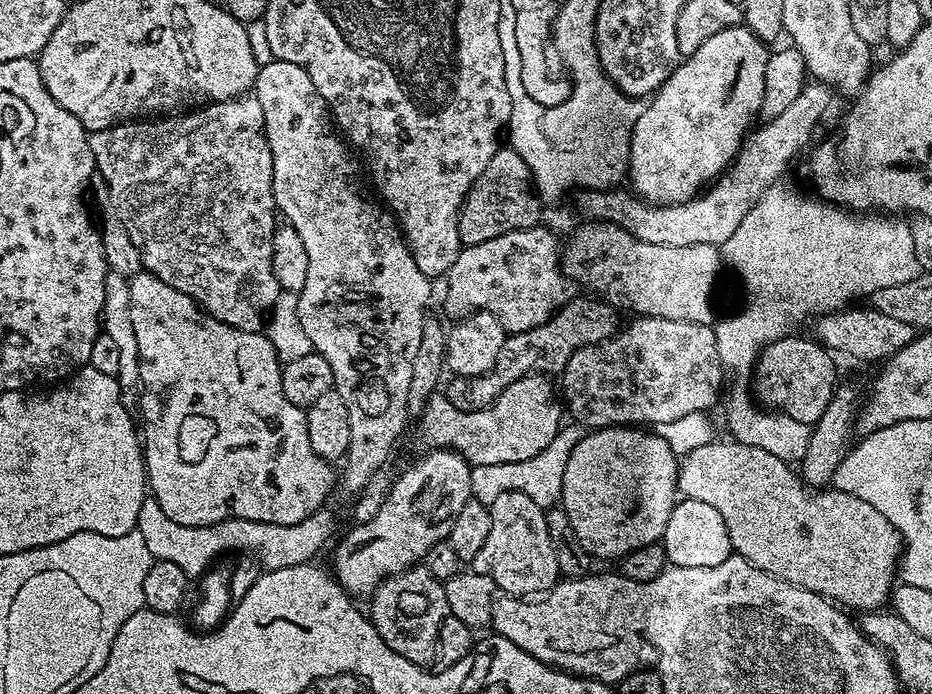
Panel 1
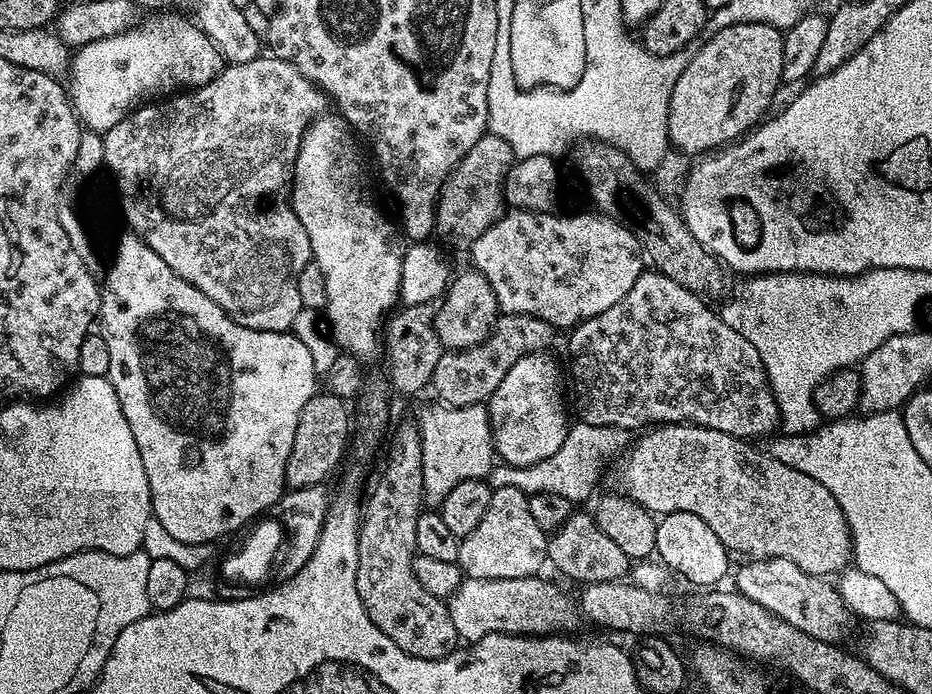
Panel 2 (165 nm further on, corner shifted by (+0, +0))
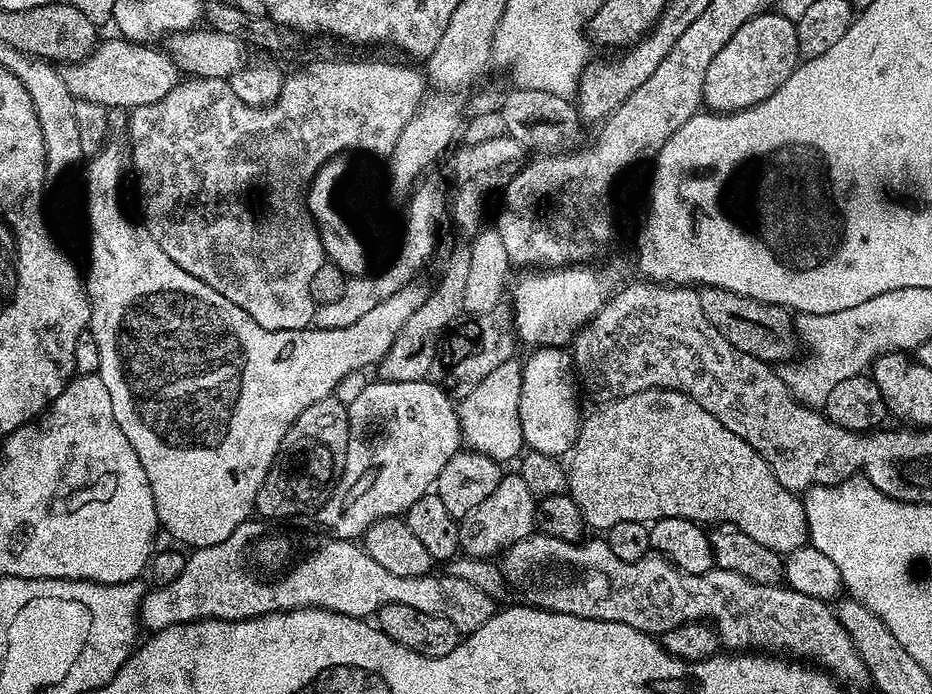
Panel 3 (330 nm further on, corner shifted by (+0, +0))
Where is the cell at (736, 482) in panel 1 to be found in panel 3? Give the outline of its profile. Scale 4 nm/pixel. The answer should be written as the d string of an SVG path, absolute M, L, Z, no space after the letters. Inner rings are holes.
M651 388L642 390L638 394L630 394L626 398L607 401L603 406L597 408L600 409L593 416L585 415L583 417L580 432L576 436L574 451L571 453L571 456L573 455L572 464L570 463L568 468L568 492L573 502L579 506L585 525L589 529L607 530L613 528L620 520L648 524L654 520L677 516L695 520L701 526L716 526L721 522L733 524L738 530L750 534L750 538L754 538L754 542L762 542L762 546L781 554L793 552L809 543L808 515L804 512L804 500L797 493L782 486L782 482L778 482L778 478L772 473L772 467L746 441L738 438L738 434L734 434L734 430L726 430L726 426L722 426L722 422L718 422L718 418L714 418L714 414L702 410L702 406L698 406L698 402L694 402L686 394L675 392L669 388Z

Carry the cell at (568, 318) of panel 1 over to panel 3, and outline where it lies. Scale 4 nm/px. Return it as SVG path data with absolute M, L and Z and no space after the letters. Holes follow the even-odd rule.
M501 306L478 312L468 318L465 324L459 324L441 339L430 373L431 379L453 398L468 396L470 390L482 382L482 378L490 378L495 372L501 371L504 363L517 355L516 344L518 345L511 307Z

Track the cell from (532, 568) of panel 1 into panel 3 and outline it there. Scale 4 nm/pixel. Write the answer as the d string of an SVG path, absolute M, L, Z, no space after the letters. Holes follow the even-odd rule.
M507 473L497 490L482 502L469 517L461 521L459 542L461 551L473 559L491 559L503 553L514 542L531 535L535 529L534 518L537 499L530 494L519 473Z

